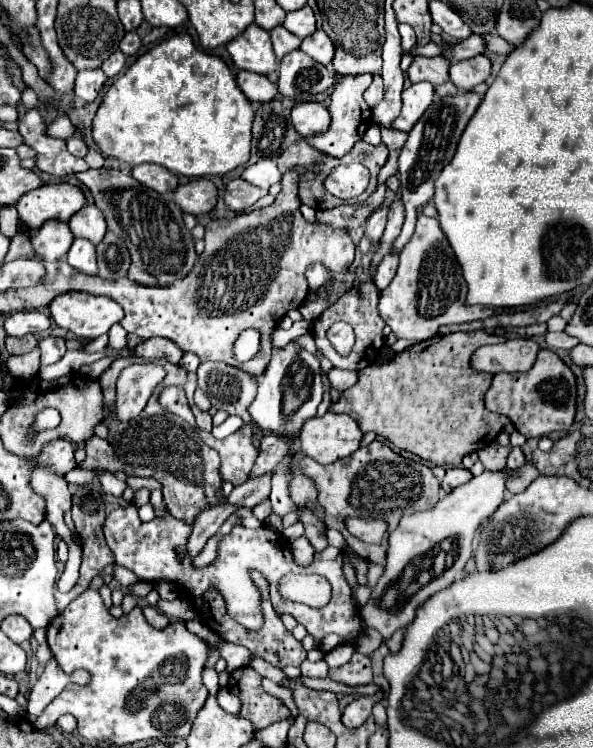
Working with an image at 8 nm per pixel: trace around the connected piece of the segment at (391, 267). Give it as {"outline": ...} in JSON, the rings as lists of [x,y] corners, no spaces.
{"outline":[[[390,253],[382,259],[382,263],[378,265],[378,273],[374,277],[374,285],[378,289],[384,289],[388,287],[388,283],[392,281],[394,273],[396,273],[396,267],[398,267],[398,253]]]}

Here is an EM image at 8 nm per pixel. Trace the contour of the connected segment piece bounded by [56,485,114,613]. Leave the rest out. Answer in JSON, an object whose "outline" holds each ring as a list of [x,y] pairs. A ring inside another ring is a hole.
{"outline":[[[84,485],[76,491],[76,495],[72,497],[72,519],[74,519],[74,525],[76,525],[76,531],[80,533],[82,537],[82,565],[80,565],[80,579],[78,583],[68,591],[68,593],[56,593],[56,607],[58,607],[58,613],[62,613],[70,601],[74,601],[82,591],[88,589],[90,581],[94,575],[98,575],[106,565],[112,565],[114,563],[114,555],[110,551],[110,547],[106,545],[106,539],[102,535],[102,529],[100,525],[104,523],[106,519],[106,513],[102,513],[102,497],[100,493],[90,487],[90,485]]]}

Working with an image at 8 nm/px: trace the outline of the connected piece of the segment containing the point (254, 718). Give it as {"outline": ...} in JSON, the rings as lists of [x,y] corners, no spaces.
{"outline":[[[242,667],[230,673],[228,691],[242,701],[240,715],[244,719],[250,719],[254,729],[264,729],[276,721],[290,717],[288,707],[262,689],[260,675],[252,667]]]}

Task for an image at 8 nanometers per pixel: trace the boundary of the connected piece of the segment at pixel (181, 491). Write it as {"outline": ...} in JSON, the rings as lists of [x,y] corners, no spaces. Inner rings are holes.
{"outline":[[[116,359],[102,375],[100,375],[100,385],[102,385],[102,393],[104,393],[104,425],[108,427],[108,437],[100,439],[98,435],[92,435],[86,441],[86,459],[80,463],[80,467],[84,469],[94,469],[100,467],[104,471],[124,471],[128,473],[128,469],[138,469],[138,465],[142,465],[144,469],[140,471],[148,471],[148,469],[156,469],[154,471],[154,479],[162,483],[162,493],[164,493],[164,503],[170,515],[174,515],[176,519],[184,519],[186,523],[192,523],[194,517],[210,507],[216,505],[216,497],[214,493],[220,489],[222,479],[218,475],[220,469],[220,457],[216,455],[216,451],[212,451],[210,447],[206,447],[202,443],[202,439],[198,437],[198,431],[194,427],[190,427],[188,423],[184,423],[180,417],[176,415],[168,415],[158,403],[156,403],[156,395],[148,401],[148,405],[144,407],[142,415],[138,415],[136,419],[128,421],[128,423],[120,423],[118,419],[114,419],[114,383],[118,373],[128,367],[130,363],[134,363],[136,359]]]}

